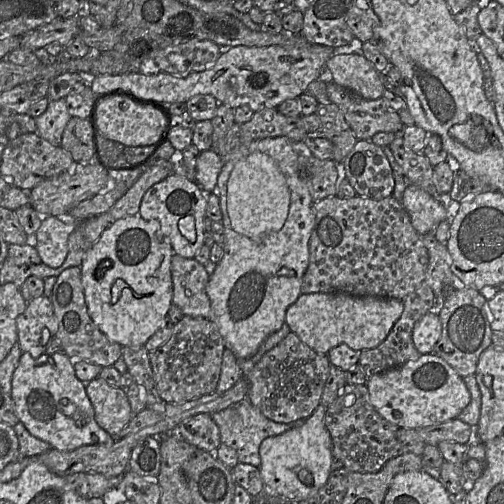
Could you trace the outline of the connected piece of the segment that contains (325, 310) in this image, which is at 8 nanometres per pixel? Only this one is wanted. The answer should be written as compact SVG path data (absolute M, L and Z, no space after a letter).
M343 292L301 294L286 310L285 323L310 348L327 354L332 348L345 344L353 350L368 350L378 346L389 334L403 312L402 299L375 296L353 296Z

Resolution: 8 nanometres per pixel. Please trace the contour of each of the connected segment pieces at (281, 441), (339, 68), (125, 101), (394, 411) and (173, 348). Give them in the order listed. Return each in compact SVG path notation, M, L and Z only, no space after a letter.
M318 405L310 417L300 425L279 435L265 438L259 447L261 478L266 487L283 498L305 500L323 487L335 463L332 454L332 441L325 426L326 409Z
M336 54L326 62L332 81L367 100L383 96L380 72L362 54Z
M116 96L105 99L98 105L96 123L106 139L115 140L127 146L143 148L160 141L166 127L166 116L156 108L140 106L128 98Z
M435 353L375 374L366 386L374 409L399 428L418 429L458 418L471 401L463 377Z
M185 316L174 325L169 340L149 351L158 394L162 401L180 404L216 390L225 344L216 325L209 318Z

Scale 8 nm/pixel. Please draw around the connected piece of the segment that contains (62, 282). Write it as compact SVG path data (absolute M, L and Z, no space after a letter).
M80 267L67 268L57 276L49 299L58 321L56 338L60 341L65 353L73 361L86 360L101 367L110 367L121 358L122 346L111 341L89 315L84 297Z

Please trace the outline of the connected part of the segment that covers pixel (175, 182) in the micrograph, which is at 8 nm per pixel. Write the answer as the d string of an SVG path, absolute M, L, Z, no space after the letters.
M170 174L147 190L142 198L138 215L147 221L159 223L174 254L186 259L194 259L204 245L204 220L208 194L210 193L205 193L195 181Z

